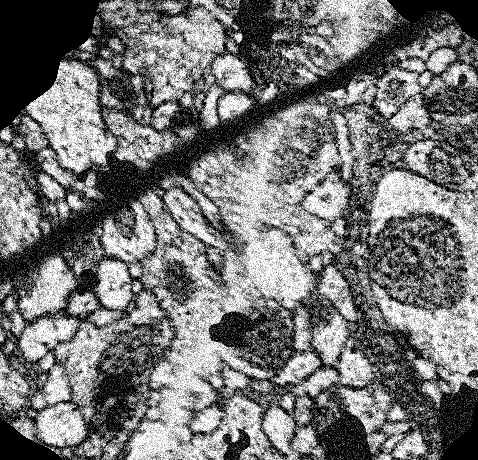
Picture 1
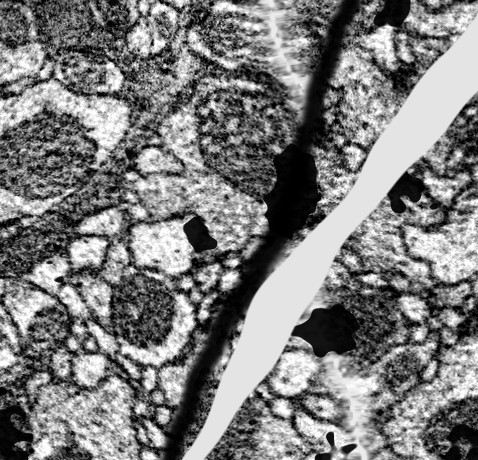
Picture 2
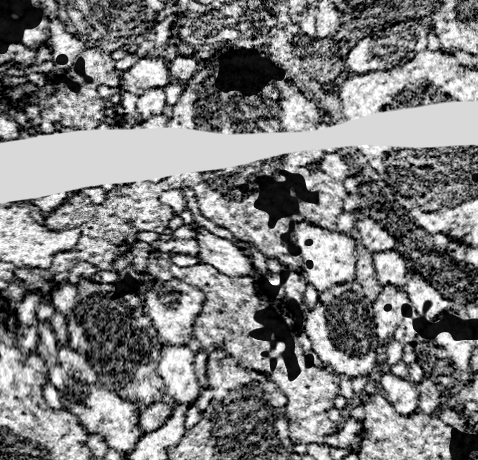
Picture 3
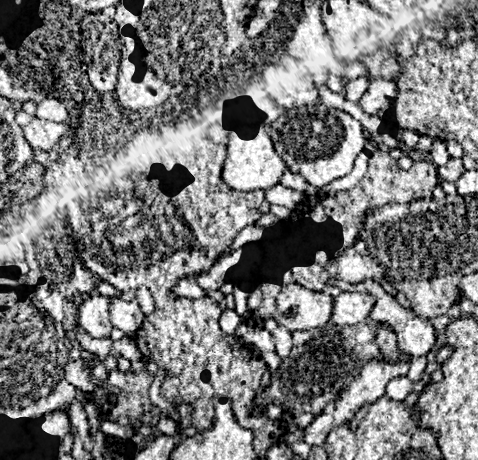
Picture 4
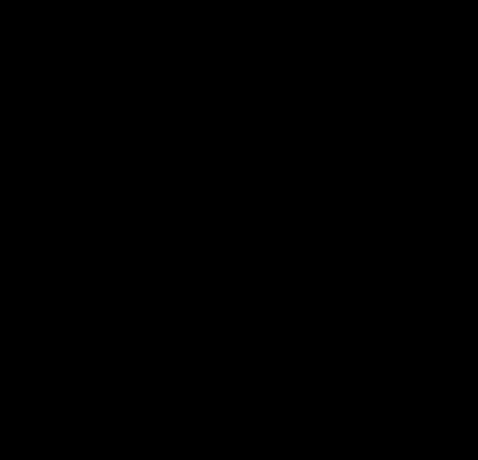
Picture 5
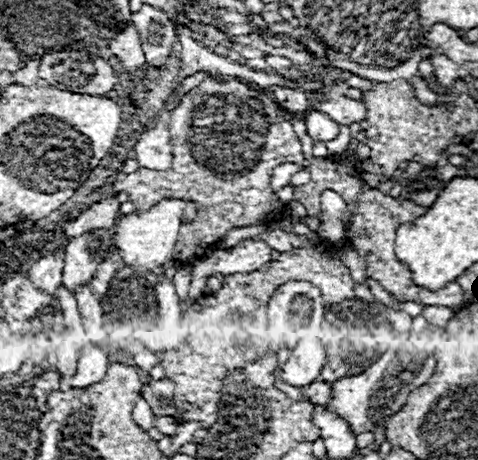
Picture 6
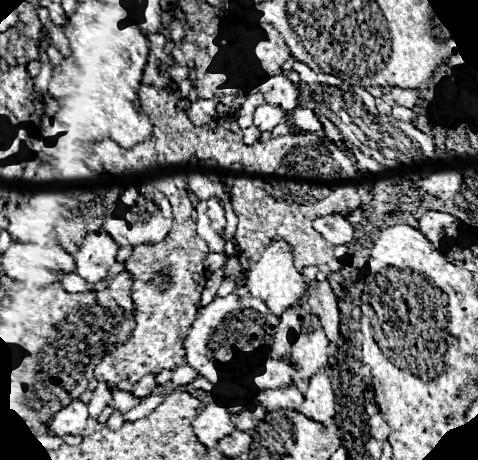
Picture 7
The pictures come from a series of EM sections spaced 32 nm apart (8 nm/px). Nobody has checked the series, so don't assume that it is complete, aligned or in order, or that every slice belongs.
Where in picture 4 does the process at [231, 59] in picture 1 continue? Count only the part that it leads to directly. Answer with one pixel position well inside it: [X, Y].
[94, 313]

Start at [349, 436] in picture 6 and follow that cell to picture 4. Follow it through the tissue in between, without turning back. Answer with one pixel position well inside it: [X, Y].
[416, 337]

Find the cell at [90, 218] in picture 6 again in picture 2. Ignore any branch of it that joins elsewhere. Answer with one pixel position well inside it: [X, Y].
[109, 222]

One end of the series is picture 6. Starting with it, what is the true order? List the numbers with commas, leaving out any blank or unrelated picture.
6, 1, 7, 2, 3, 4

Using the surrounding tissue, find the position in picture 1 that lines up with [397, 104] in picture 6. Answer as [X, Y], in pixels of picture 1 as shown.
[194, 30]

